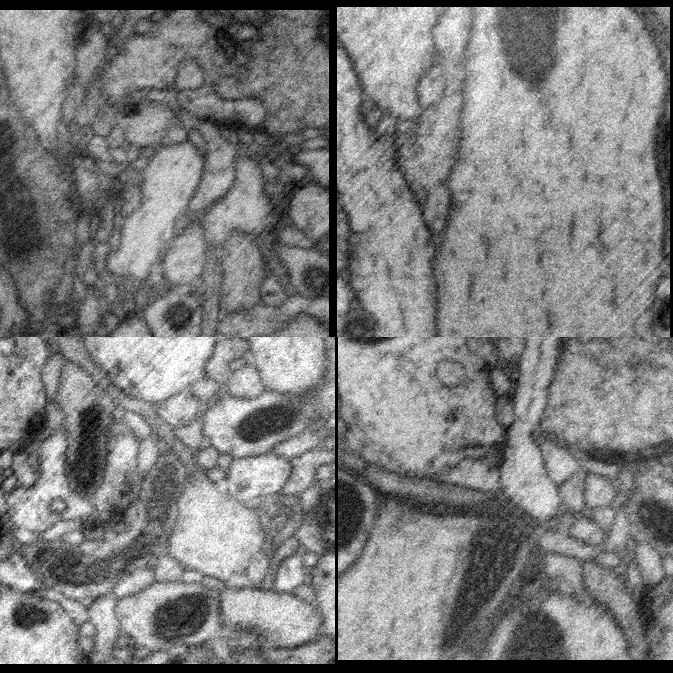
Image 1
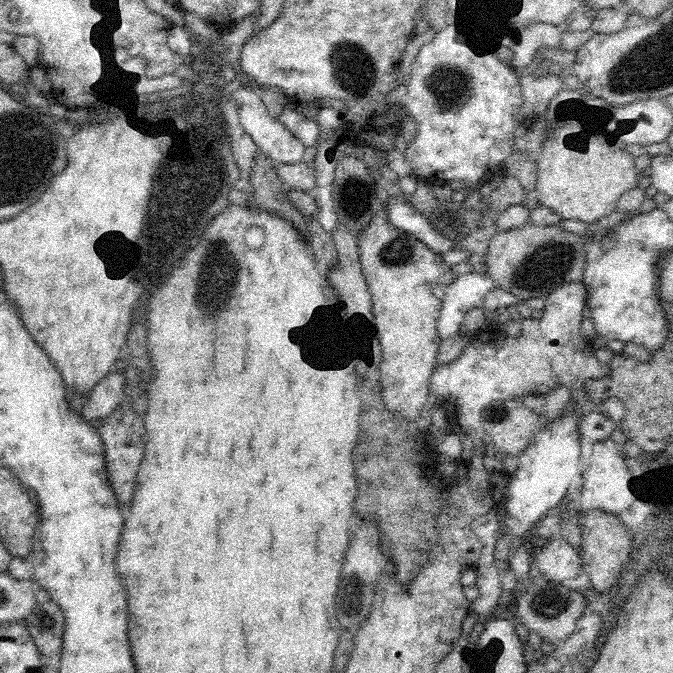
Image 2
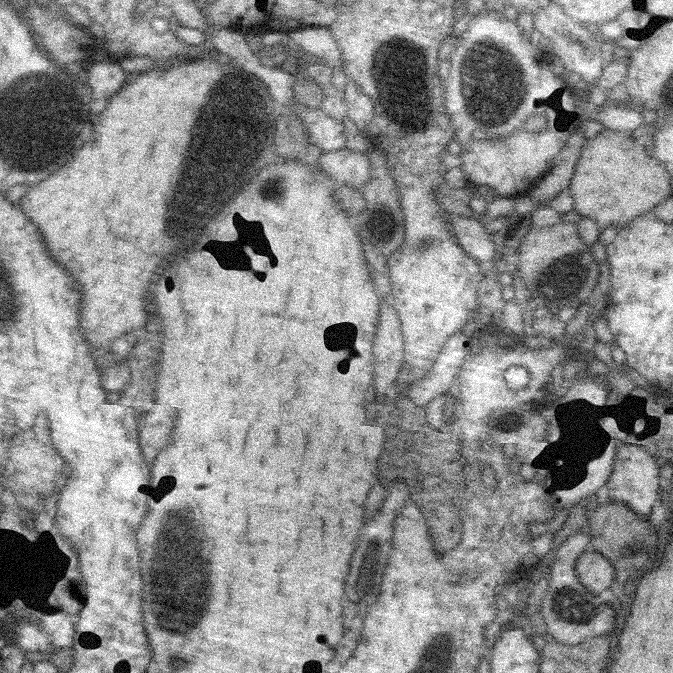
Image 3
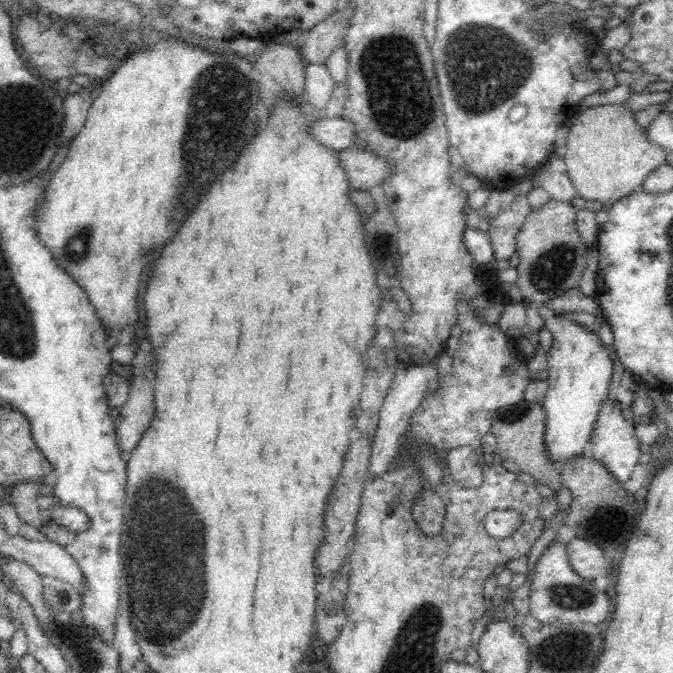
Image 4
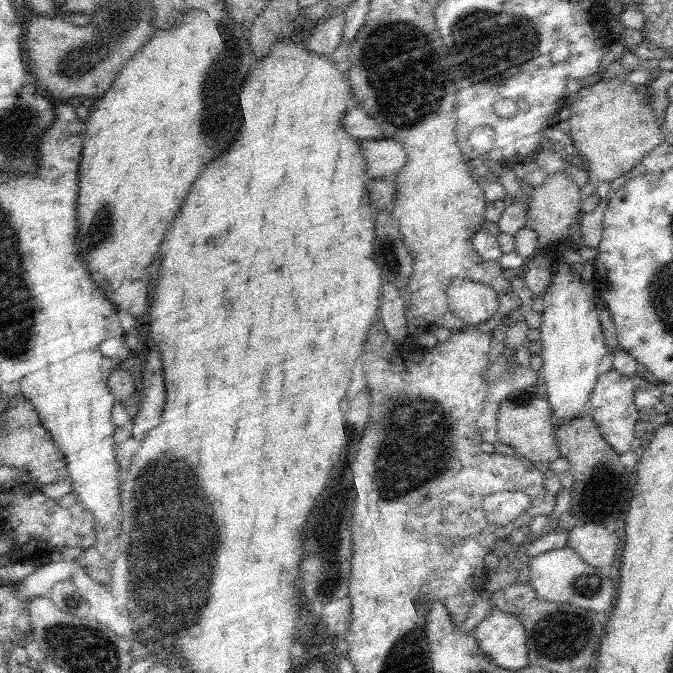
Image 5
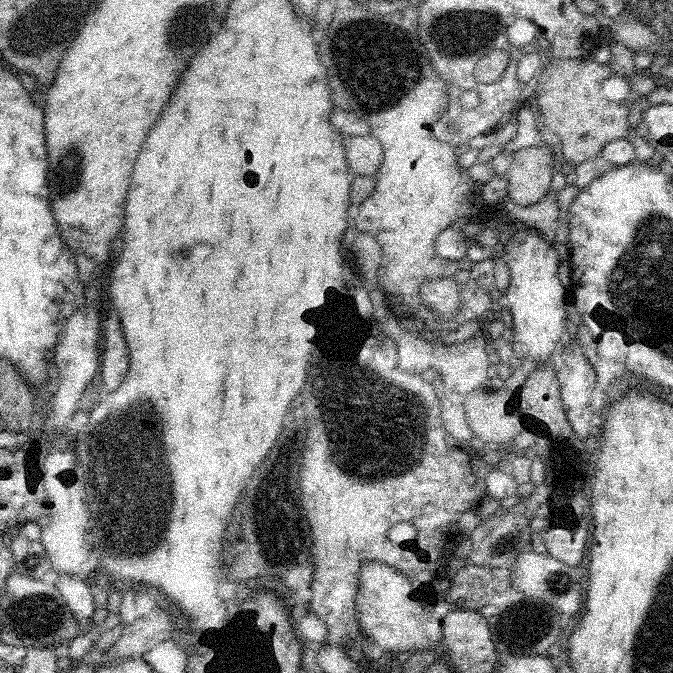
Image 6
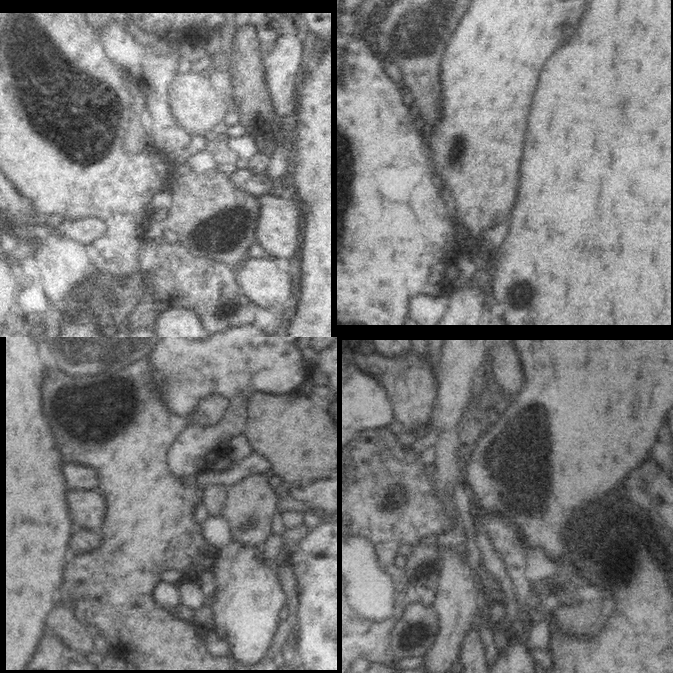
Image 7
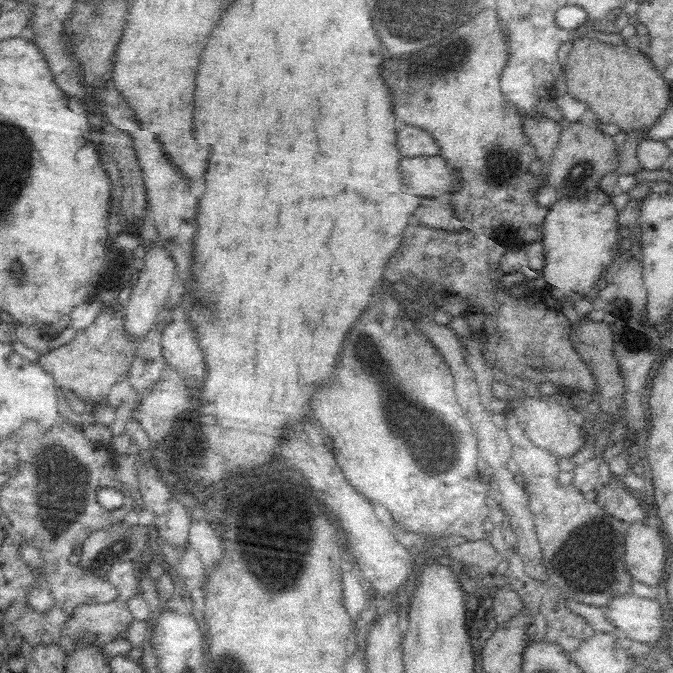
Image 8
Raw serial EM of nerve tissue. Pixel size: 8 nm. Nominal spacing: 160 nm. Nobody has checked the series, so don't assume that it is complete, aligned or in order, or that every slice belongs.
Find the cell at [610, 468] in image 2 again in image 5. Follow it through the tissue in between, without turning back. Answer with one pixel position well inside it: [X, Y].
[612, 408]

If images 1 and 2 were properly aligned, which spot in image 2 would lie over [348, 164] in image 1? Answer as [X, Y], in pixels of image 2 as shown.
[35, 465]

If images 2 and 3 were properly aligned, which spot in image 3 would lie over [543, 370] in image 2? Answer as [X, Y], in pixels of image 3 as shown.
[555, 384]

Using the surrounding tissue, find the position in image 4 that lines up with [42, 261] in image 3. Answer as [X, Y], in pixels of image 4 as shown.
[32, 275]

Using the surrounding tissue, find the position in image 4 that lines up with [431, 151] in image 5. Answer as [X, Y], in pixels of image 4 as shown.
[435, 162]

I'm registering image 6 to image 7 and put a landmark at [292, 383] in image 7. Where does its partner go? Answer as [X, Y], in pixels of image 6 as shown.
[583, 35]

